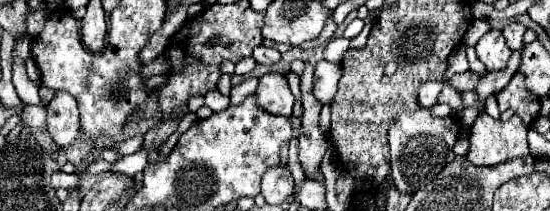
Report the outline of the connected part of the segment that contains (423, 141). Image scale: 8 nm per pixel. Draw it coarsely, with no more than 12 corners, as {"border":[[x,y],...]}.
{"border":[[401,111],[391,177],[415,193],[455,159],[459,118]]}

